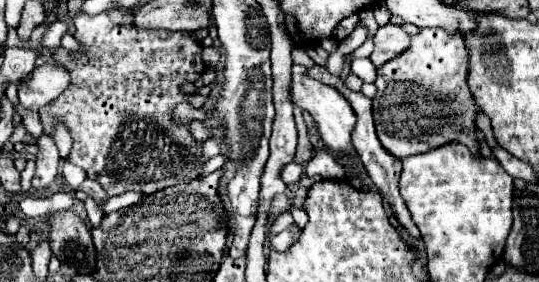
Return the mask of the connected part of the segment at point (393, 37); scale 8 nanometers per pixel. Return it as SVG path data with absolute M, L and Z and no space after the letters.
M387 24L377 30L375 42L373 42L375 48L373 48L373 54L369 56L369 60L375 66L381 66L383 62L395 58L395 54L399 54L399 50L405 50L407 42L409 42L409 34L405 34L401 30L401 26Z

